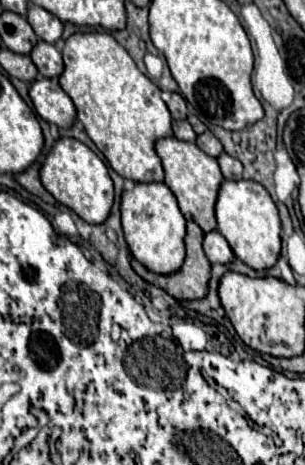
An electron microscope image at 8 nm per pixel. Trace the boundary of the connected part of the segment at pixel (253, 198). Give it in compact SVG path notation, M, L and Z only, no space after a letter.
M223 181L217 197L217 231L227 239L233 253L251 269L263 271L277 263L281 253L281 219L275 201L257 181Z

